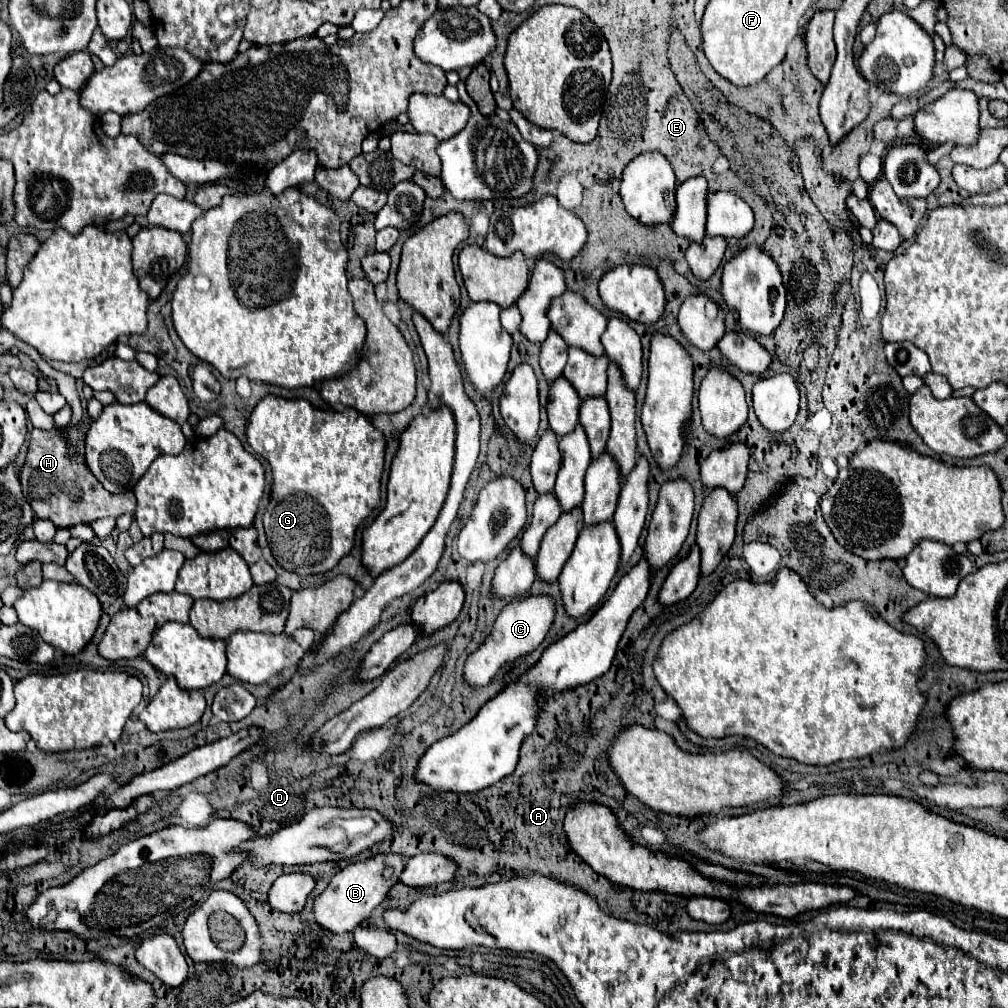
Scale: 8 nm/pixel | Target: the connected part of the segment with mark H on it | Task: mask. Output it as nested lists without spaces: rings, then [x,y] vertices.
[[[33,430],[29,438],[29,450],[21,468],[23,496],[31,504],[37,518],[51,520],[59,528],[71,528],[75,524],[91,524],[99,518],[119,518],[125,512],[135,512],[135,496],[131,490],[123,494],[107,492],[99,480],[77,458],[77,452],[69,456],[61,430]]]

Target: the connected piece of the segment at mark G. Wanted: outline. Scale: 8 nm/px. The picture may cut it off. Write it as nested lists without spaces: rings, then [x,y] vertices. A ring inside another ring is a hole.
[[[265,396],[247,422],[249,446],[269,462],[273,472],[273,488],[269,504],[263,512],[263,526],[273,558],[289,572],[299,576],[321,574],[331,570],[353,548],[357,526],[377,508],[383,476],[385,440],[367,416],[353,408],[343,412],[317,410],[307,400],[285,400]]]

